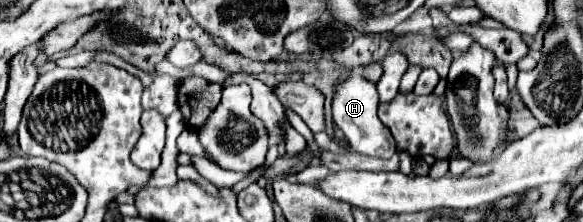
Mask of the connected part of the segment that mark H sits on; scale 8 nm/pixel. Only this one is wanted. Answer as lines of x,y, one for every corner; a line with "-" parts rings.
351,74
345,80
335,84
333,94
333,120
339,124
339,128
345,132
351,150
365,156
375,156
381,160
389,160
395,154
395,140
387,126
377,116
377,104
379,96
375,90
375,84
365,80
359,74

